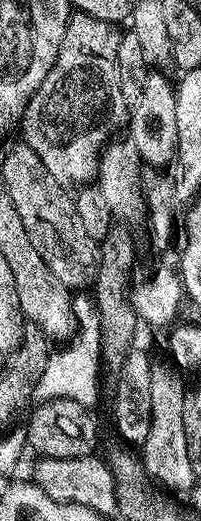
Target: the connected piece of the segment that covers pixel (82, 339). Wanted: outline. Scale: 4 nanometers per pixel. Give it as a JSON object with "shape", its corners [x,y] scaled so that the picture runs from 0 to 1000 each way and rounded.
{"shape":[[[383,564],[363,572],[358,599],[378,608],[378,641],[338,666],[254,676],[169,749],[194,768],[338,764],[418,783],[463,783],[498,754],[498,716],[507,718],[498,608],[453,568]]]}

